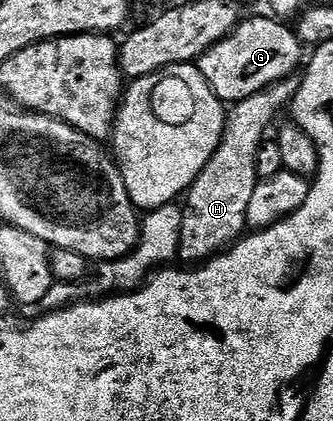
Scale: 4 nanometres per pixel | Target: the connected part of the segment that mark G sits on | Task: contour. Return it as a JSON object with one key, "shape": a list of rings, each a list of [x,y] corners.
{"shape":[[[266,17],[240,21],[226,38],[210,46],[197,60],[201,76],[225,104],[245,100],[282,78],[292,77],[304,61],[305,47],[294,29],[278,17]]]}

